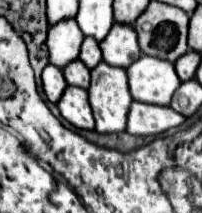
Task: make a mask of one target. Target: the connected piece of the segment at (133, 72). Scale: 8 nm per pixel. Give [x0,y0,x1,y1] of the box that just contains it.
[128,55,180,105]

